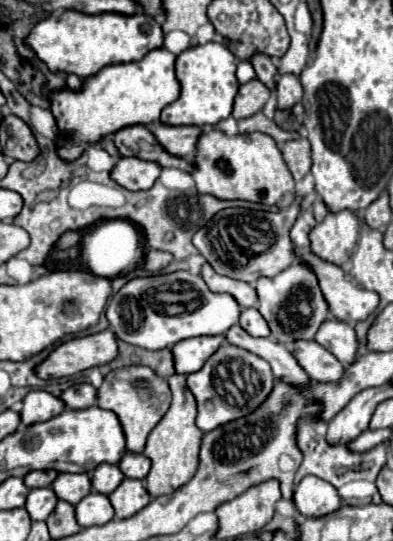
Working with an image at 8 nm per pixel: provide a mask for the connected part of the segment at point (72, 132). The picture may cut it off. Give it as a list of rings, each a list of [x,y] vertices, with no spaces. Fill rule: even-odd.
[[[160,47],[160,49],[150,51],[142,61],[122,63],[122,65],[108,65],[108,67],[100,69],[94,77],[84,81],[84,87],[78,93],[74,93],[70,89],[50,93],[52,115],[56,117],[56,123],[58,123],[60,131],[64,133],[64,137],[58,139],[60,157],[66,159],[66,161],[72,161],[72,159],[82,155],[86,145],[98,143],[108,133],[116,133],[118,129],[128,127],[128,125],[152,125],[152,123],[156,123],[160,119],[162,109],[166,105],[170,105],[172,101],[176,101],[178,95],[180,95],[180,83],[176,79],[174,63],[176,63],[176,55],[170,53],[168,49]]]

